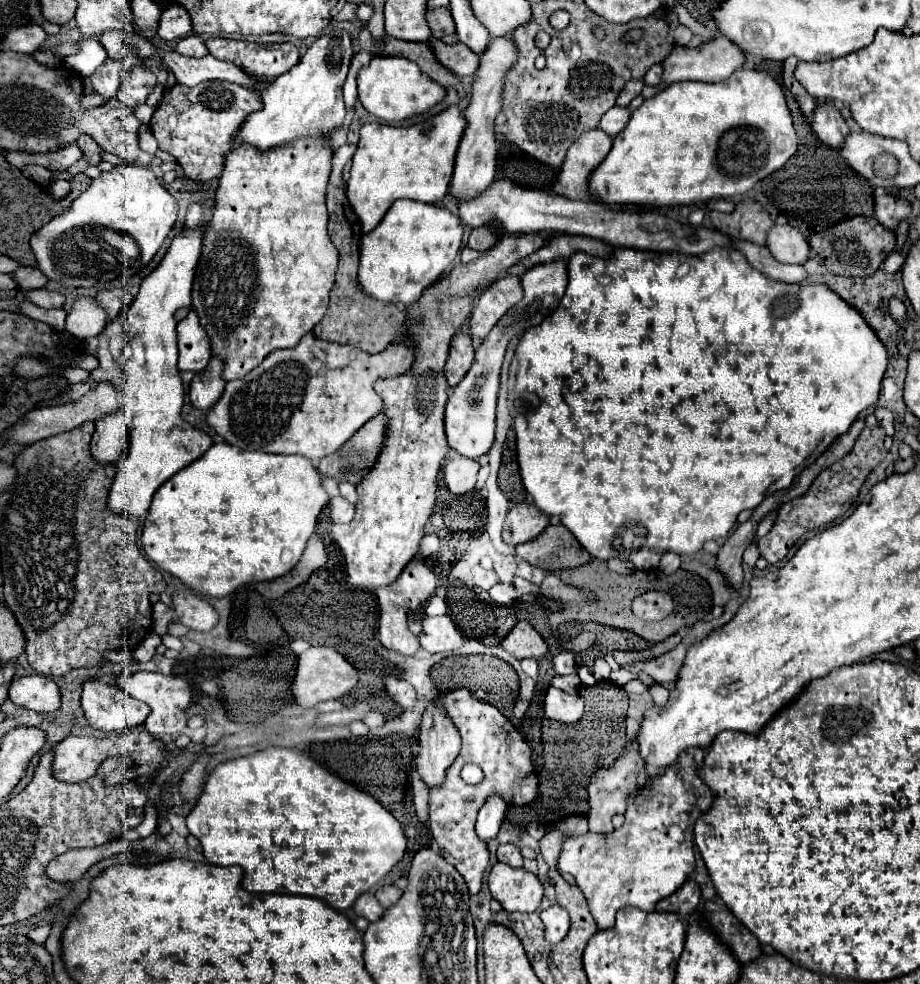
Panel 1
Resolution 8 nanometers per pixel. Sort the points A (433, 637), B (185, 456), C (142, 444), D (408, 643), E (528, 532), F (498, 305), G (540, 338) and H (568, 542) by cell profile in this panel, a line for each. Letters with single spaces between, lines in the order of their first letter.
A
B C
D
E
F
G
H

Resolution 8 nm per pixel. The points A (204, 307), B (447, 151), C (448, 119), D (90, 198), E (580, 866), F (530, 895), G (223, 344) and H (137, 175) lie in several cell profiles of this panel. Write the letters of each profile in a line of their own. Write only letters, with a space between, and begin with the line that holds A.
A G
B C
D H
E
F

